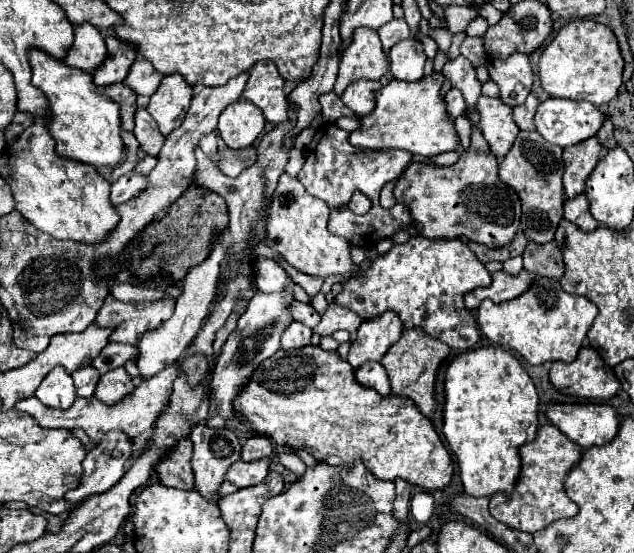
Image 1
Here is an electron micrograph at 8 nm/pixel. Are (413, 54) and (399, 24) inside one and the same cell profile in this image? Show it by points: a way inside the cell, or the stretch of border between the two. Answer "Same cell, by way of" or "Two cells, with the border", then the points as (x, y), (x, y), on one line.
Two cells, with the border (388, 54), (389, 51), (393, 48), (393, 45), (396, 45), (397, 43), (399, 43), (399, 41), (410, 39), (410, 37)

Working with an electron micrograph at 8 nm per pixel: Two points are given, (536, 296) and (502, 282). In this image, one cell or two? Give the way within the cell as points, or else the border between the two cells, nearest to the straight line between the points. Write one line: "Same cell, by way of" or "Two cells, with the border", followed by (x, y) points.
Two cells, with the border (475, 313), (484, 300), (491, 300), (496, 304), (501, 304), (520, 297), (531, 288), (534, 276)

